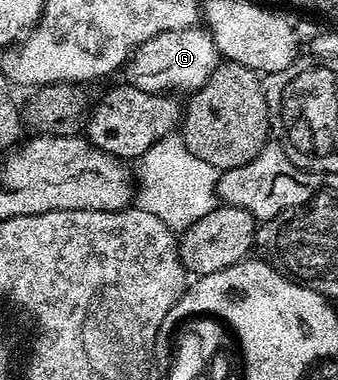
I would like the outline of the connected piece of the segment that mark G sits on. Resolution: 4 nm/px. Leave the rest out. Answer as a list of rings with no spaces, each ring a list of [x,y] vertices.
[[[191,27],[152,35],[152,39],[148,39],[130,54],[124,66],[124,74],[126,73],[125,80],[140,91],[149,93],[178,91],[174,89],[193,91],[199,89],[209,79],[219,64],[220,54],[210,30],[205,27]]]

